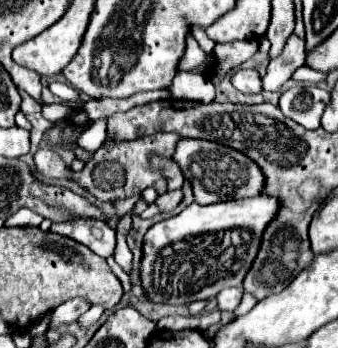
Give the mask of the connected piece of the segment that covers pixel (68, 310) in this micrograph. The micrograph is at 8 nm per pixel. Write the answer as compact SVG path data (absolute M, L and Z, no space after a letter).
M73 298L73 300L67 300L63 302L61 306L57 306L51 314L51 328L59 328L59 326L65 326L65 324L71 324L71 322L77 322L77 318L87 312L91 308L91 304L83 298Z

